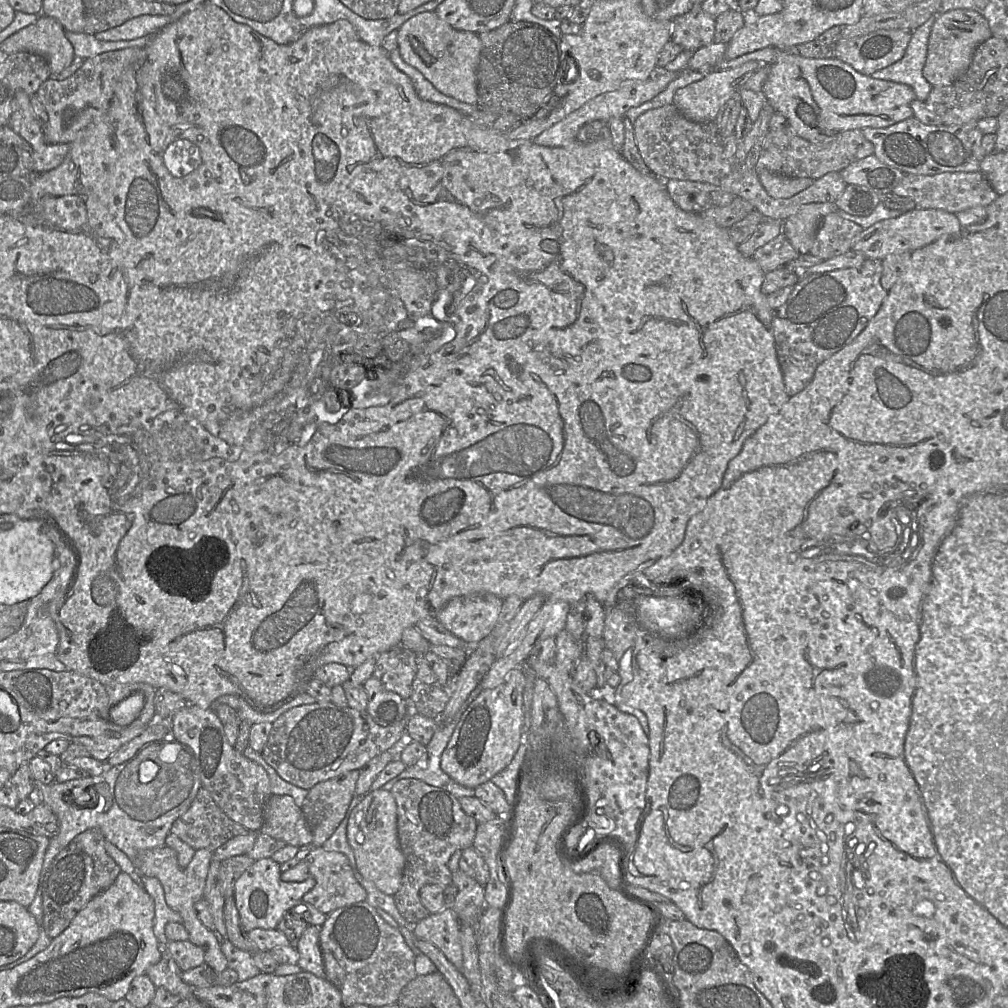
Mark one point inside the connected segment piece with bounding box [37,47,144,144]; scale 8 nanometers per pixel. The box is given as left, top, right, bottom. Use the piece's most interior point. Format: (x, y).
(72, 104)

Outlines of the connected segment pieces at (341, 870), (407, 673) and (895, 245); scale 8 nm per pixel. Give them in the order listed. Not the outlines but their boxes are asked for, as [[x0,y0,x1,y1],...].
[[281,847,367,915],[372,646,417,702],[851,208,962,259]]

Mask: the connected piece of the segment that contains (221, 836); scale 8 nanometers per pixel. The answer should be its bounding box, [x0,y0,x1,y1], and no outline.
[170,787,249,852]

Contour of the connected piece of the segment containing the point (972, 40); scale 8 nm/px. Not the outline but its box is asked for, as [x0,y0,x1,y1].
[923,9,991,87]

